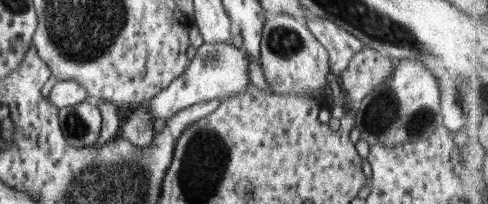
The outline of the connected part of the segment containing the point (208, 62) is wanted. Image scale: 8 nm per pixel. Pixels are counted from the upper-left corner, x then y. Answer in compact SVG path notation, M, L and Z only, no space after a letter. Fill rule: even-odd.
M203 42L196 50L195 57L185 67L182 75L177 76L167 88L163 88L149 101L149 112L153 116L153 121L158 119L163 123L190 105L217 99L227 100L247 91L247 87L251 84L250 59L243 47L238 48L227 42Z

